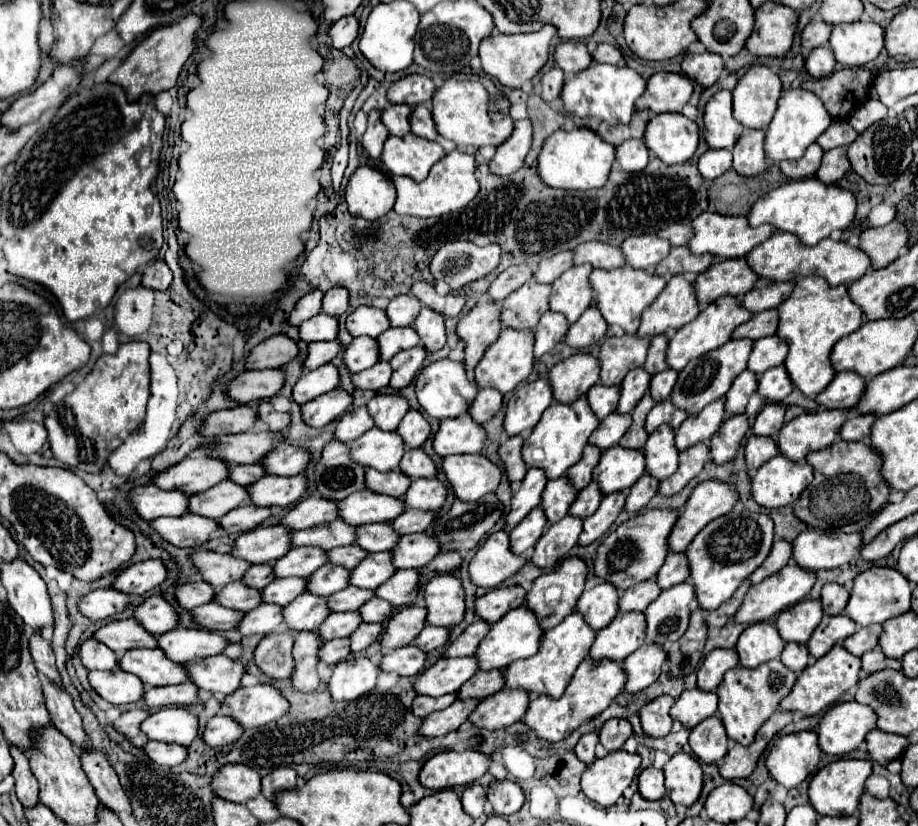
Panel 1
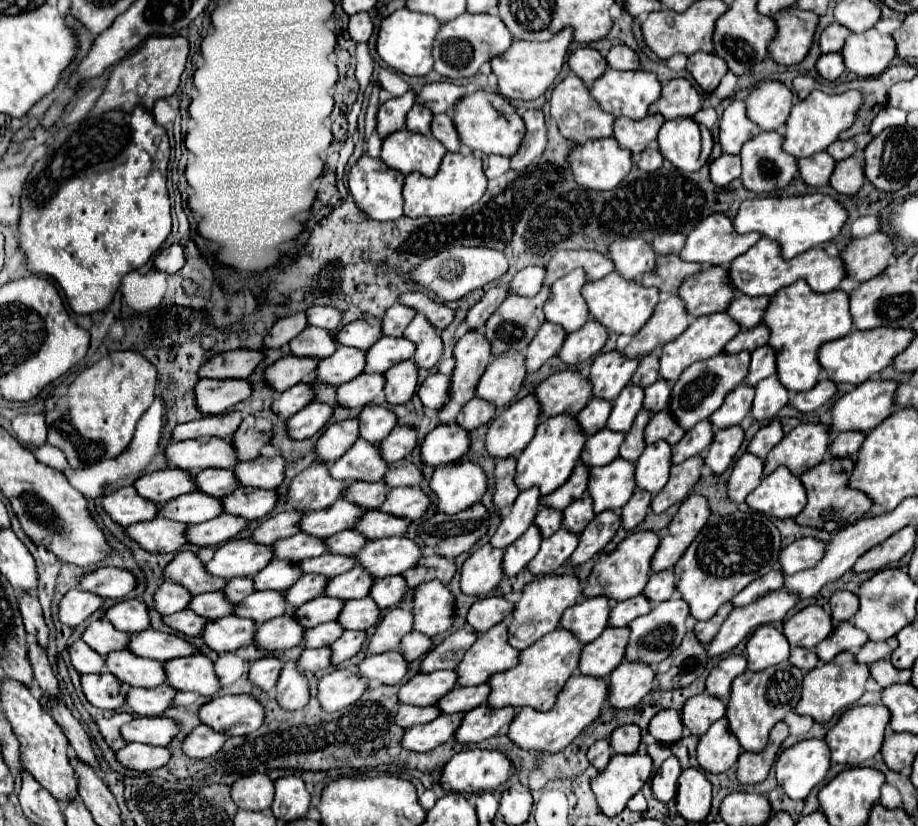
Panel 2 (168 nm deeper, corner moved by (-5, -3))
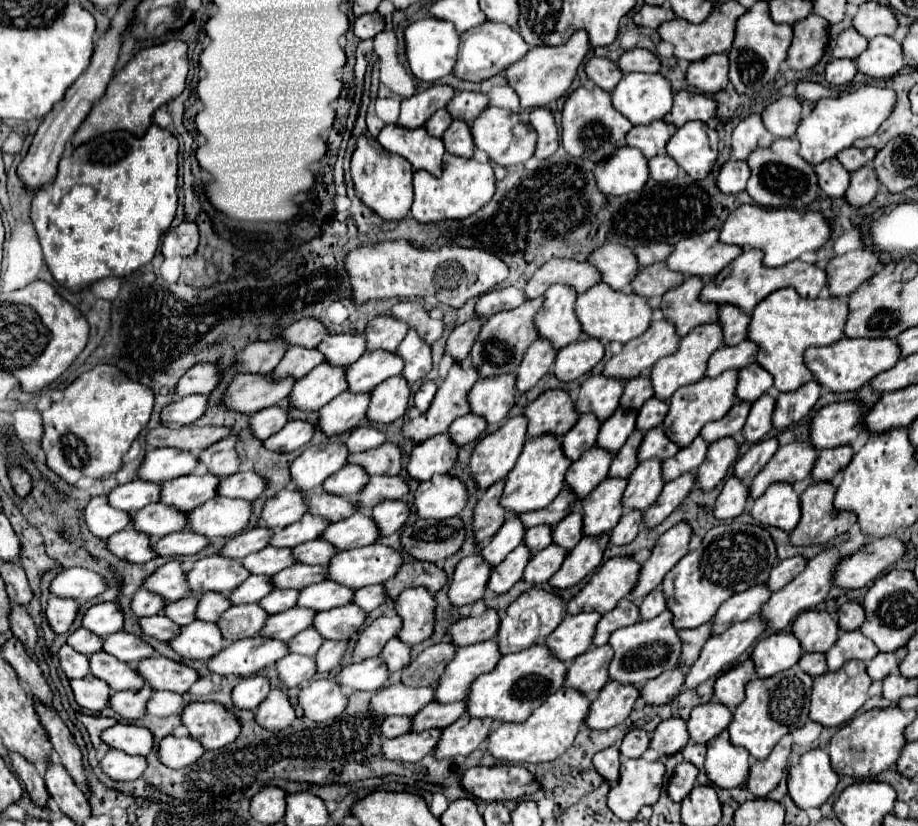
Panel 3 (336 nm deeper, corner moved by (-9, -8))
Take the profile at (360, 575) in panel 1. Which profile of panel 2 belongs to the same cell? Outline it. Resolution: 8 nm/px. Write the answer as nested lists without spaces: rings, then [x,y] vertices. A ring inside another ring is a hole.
[[[353,567],[351,571],[329,579],[329,585],[325,589],[325,595],[329,597],[339,597],[339,599],[361,599],[369,595],[369,585],[373,585],[373,577],[365,577],[361,569]]]

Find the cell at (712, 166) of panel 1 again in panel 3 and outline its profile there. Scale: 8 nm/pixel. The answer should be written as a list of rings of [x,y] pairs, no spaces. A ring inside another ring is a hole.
[[[731,158],[719,170],[717,188],[721,192],[725,192],[725,194],[739,194],[739,192],[745,190],[745,184],[747,184],[749,174],[751,174],[751,170],[749,170],[747,162],[741,162],[741,160]]]

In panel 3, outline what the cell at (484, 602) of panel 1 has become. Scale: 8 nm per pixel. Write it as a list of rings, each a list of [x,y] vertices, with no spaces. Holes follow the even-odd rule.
[[[485,610],[481,616],[467,616],[453,622],[447,628],[447,636],[453,646],[469,646],[477,642],[493,640],[499,630],[497,610]]]

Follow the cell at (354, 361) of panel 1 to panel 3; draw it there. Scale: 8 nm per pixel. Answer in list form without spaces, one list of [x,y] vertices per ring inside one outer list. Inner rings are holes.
[[[319,364],[293,384],[293,390],[285,398],[285,406],[301,412],[317,412],[341,392],[345,392],[345,368]]]

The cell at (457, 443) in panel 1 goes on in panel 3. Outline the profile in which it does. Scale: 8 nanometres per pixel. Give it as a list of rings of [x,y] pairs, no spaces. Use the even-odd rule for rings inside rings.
[[[437,434],[417,444],[405,464],[405,474],[413,480],[425,482],[435,474],[447,474],[457,462],[457,446],[447,434]]]

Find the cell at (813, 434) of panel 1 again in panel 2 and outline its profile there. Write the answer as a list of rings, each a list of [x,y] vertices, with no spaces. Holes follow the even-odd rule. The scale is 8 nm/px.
[[[801,423],[773,447],[765,459],[765,473],[785,465],[793,475],[801,475],[825,459],[831,445],[831,431],[825,423]]]

